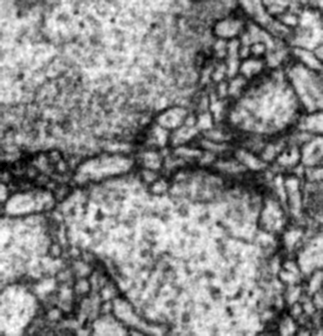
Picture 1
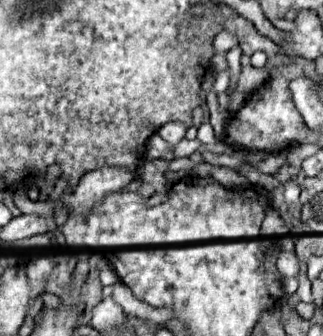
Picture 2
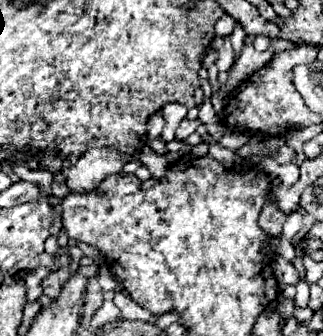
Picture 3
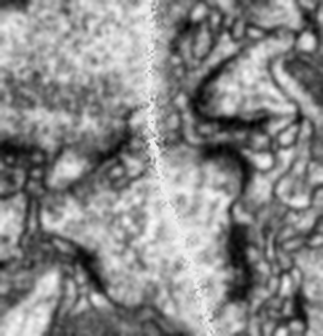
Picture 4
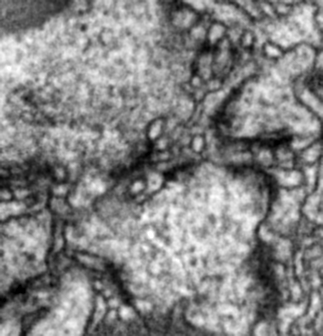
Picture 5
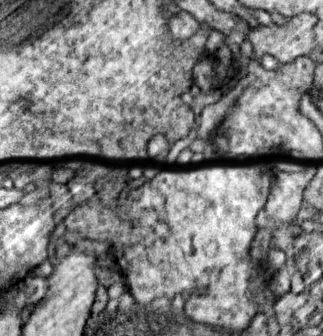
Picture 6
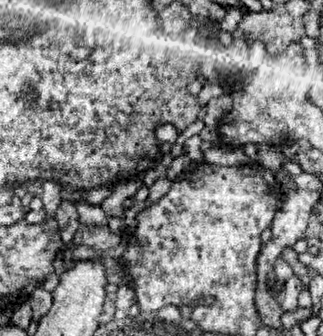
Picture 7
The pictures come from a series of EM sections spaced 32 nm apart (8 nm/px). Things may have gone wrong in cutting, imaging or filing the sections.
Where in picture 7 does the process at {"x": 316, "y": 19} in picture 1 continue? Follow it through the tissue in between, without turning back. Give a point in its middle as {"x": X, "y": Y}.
{"x": 283, "y": 25}

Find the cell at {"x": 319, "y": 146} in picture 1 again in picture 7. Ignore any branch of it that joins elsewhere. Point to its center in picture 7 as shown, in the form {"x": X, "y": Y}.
{"x": 312, "y": 160}

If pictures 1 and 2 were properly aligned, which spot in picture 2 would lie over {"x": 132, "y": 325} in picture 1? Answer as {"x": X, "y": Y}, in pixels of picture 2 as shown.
{"x": 131, "y": 310}

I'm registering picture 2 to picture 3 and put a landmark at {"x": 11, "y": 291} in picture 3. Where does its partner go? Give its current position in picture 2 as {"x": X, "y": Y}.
{"x": 12, "y": 289}

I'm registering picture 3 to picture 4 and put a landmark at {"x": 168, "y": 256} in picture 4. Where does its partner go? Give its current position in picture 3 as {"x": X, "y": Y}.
{"x": 192, "y": 259}

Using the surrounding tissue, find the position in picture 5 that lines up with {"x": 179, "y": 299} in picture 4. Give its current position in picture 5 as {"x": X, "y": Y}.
{"x": 206, "y": 309}

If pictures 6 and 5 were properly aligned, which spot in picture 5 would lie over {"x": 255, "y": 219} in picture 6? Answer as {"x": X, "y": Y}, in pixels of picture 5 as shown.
{"x": 255, "y": 233}

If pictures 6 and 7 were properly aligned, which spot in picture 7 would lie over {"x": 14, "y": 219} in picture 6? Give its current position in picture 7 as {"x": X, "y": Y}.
{"x": 22, "y": 234}

